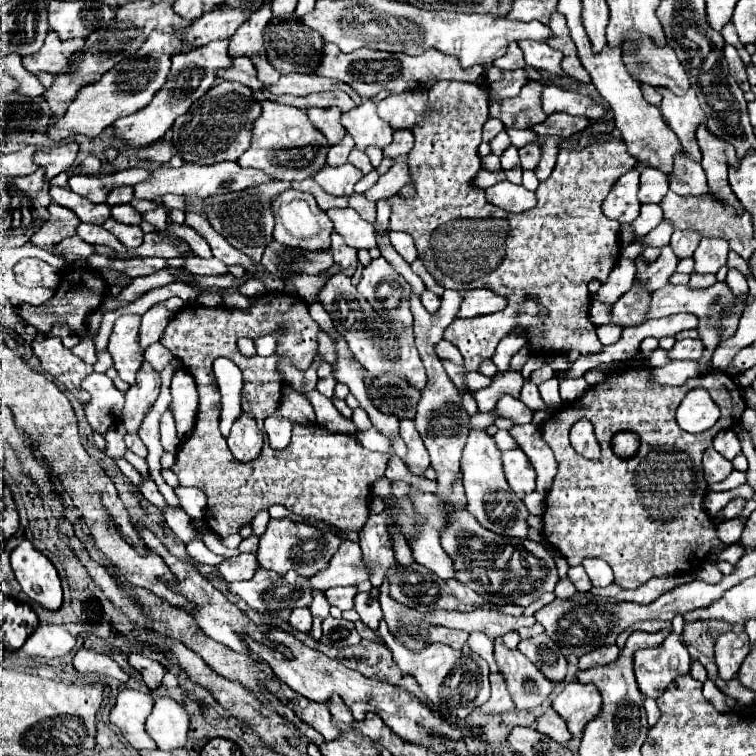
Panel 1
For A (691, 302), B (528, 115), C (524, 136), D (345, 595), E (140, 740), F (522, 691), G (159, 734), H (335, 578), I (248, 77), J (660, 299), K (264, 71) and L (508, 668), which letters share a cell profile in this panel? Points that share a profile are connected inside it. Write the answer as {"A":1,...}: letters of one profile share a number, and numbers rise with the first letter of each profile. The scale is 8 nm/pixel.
{"A":1,"B":2,"C":3,"D":4,"E":5,"F":6,"G":7,"H":8,"I":9,"J":1,"K":10,"L":6}

